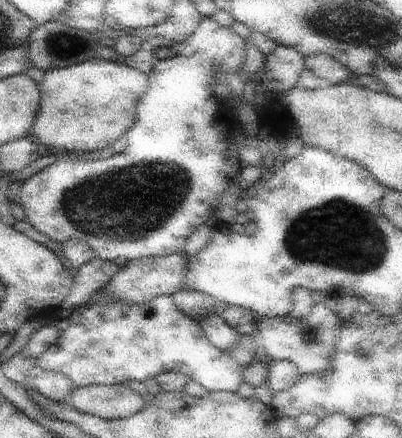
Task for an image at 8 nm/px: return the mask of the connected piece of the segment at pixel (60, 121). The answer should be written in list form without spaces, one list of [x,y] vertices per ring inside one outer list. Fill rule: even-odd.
[[[99,56],[63,69],[49,69],[40,84],[40,107],[30,137],[36,143],[73,152],[112,147],[137,122],[137,105],[149,83],[142,70]]]

